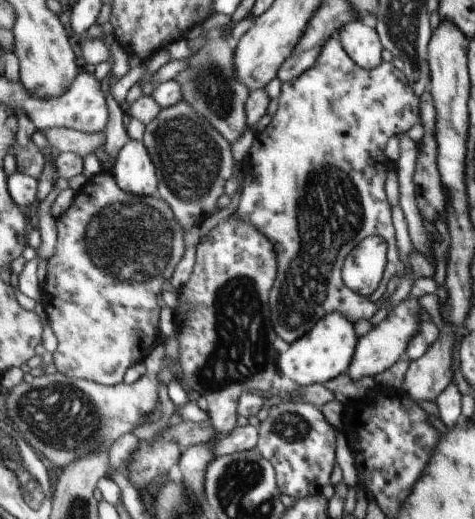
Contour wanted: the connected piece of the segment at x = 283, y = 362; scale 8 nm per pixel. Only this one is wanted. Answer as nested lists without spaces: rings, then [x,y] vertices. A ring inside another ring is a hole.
[[[327,313],[303,337],[289,344],[289,349],[280,354],[279,373],[292,379],[303,387],[311,384],[323,384],[341,373],[346,373],[351,365],[357,347],[355,325],[343,313]]]

